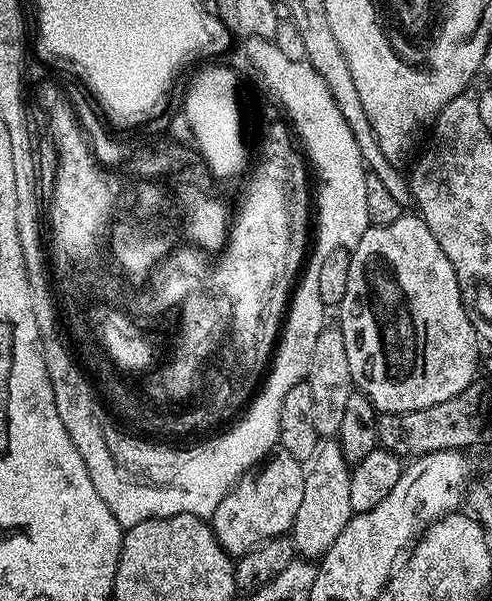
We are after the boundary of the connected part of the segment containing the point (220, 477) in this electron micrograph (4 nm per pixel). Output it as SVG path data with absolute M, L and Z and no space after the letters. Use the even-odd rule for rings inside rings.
M314 263L309 265L305 266L289 299L284 324L281 326L280 336L269 362L268 372L265 374L266 382L263 383L262 390L258 394L255 392L252 400L245 406L246 421L242 421L242 425L238 425L238 429L234 429L230 437L222 437L222 441L214 441L210 445L198 448L198 453L190 452L190 457L186 457L186 465L178 469L178 485L170 485L169 491L136 491L133 486L118 478L117 470L114 469L109 454L106 454L105 445L102 444L101 430L98 429L98 421L94 417L94 401L91 400L90 390L83 384L82 377L71 368L70 361L62 357L54 361L52 369L48 369L60 419L64 419L64 427L80 451L100 499L108 503L112 515L116 515L116 519L123 527L144 523L153 517L175 517L181 513L190 513L203 519L209 518L216 511L216 507L220 507L224 495L230 493L240 478L267 460L275 450L281 435L281 404L292 387L307 380L312 353L324 328L324 306L318 290L318 266Z

